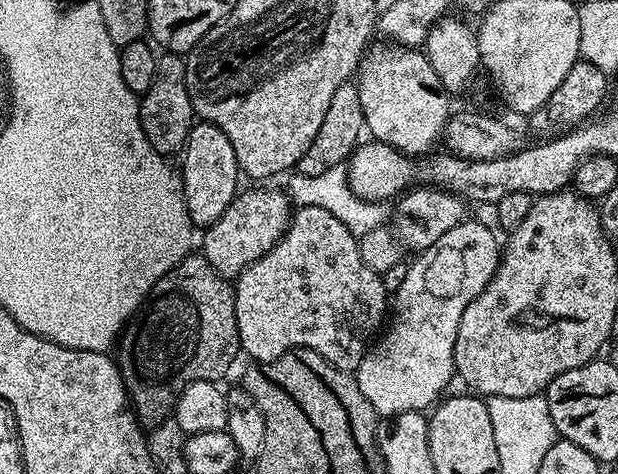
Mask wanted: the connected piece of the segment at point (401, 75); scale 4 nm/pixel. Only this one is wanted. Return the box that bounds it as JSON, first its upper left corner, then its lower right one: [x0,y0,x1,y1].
[354,44,450,154]

